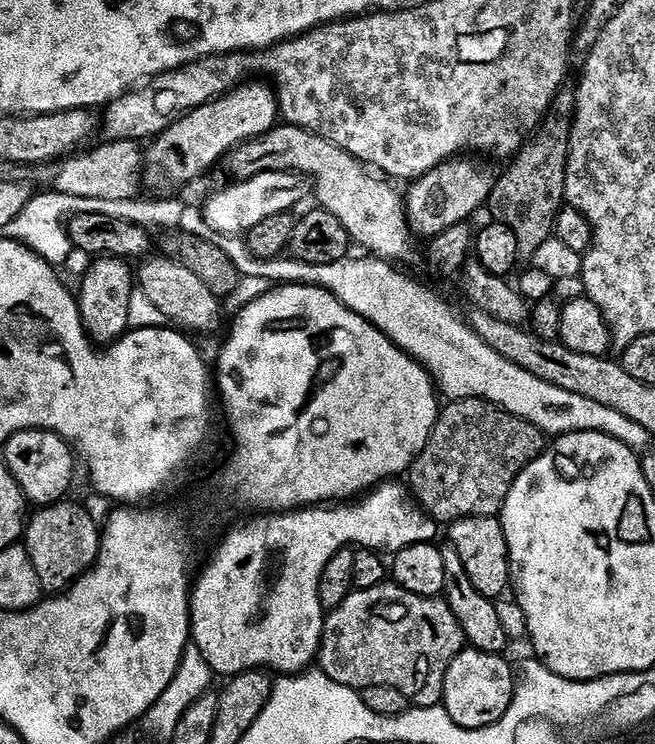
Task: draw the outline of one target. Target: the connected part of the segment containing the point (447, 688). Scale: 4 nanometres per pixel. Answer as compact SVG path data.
M465 650L456 655L454 662L450 662L450 670L446 670L442 706L459 728L489 728L506 714L518 684L515 679L512 681L512 668L504 659L503 655L491 656L485 652Z

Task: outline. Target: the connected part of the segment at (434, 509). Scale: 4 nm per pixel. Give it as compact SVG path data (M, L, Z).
M453 400L445 403L442 411L437 415L436 424L432 427L430 438L426 442L426 446L420 451L420 455L412 461L412 466L406 473L406 480L409 480L407 480L407 483L410 485L410 491L416 503L437 522L451 522L462 518L470 518L471 516L499 516L504 510L504 503L518 478L518 474L522 474L524 467L538 459L544 453L545 447L545 433L534 427L529 420L523 420L521 416L516 416L512 412L505 412L497 404L490 404L486 400Z

